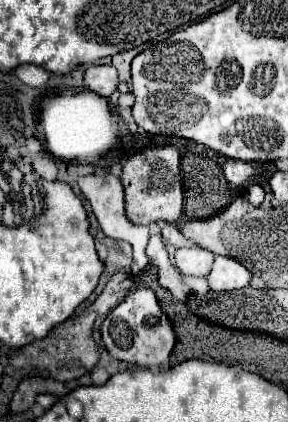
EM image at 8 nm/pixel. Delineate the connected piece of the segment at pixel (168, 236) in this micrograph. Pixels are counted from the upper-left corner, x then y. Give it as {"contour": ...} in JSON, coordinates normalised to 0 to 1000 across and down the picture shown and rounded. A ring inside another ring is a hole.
{"contour":[[[549,526],[549,536],[556,536],[556,555],[563,555],[569,573],[590,573],[590,578],[604,578],[611,588],[632,588],[632,583],[646,583],[646,588],[660,588],[660,583],[681,583],[674,573],[660,573],[660,569],[639,569],[639,559],[618,550],[618,536],[611,536],[611,531]]]}

